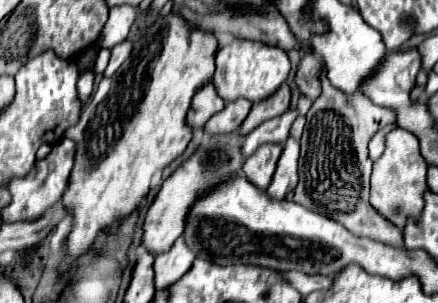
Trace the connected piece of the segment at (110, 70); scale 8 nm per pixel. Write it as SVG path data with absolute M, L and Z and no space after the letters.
M122 42L122 44L118 44L118 46L112 50L112 54L110 54L110 62L108 62L106 70L104 70L104 76L112 76L112 74L120 68L120 64L130 56L130 50L132 50L132 42Z

